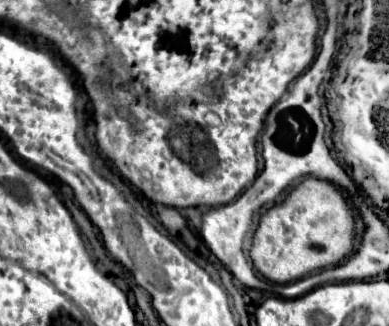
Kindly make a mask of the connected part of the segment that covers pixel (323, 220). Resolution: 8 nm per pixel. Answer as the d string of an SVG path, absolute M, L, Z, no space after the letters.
M307 177L281 205L261 217L259 229L253 235L253 265L275 283L291 283L315 269L337 265L351 253L353 225L353 209L347 197L335 185Z

